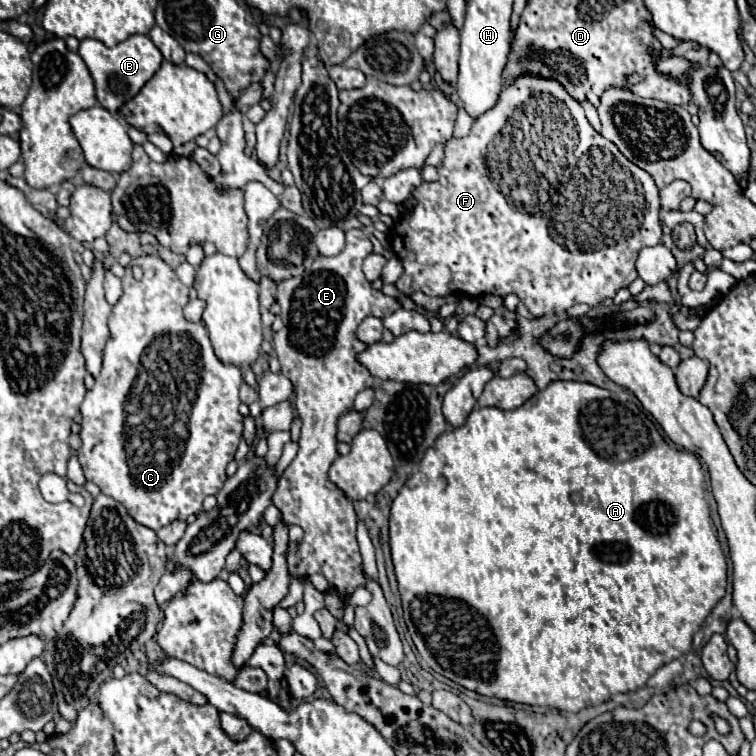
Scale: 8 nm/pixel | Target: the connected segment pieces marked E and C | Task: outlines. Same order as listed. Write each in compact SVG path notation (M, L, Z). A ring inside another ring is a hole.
M360 228L346 230L346 248L338 256L318 256L312 266L296 278L282 280L278 284L278 296L276 302L282 306L282 320L284 328L274 334L274 350L282 366L282 374L292 382L296 392L296 410L302 418L302 434L300 434L300 448L296 458L290 462L290 466L284 470L282 478L278 480L278 488L272 496L274 506L282 512L282 522L286 526L300 526L304 530L304 538L300 542L288 542L286 562L288 572L292 578L304 578L310 572L318 572L328 580L330 590L340 594L342 598L348 598L356 588L366 584L366 576L362 570L362 556L358 550L356 540L356 512L352 508L352 502L328 480L328 468L336 460L336 422L338 418L352 406L358 392L372 388L378 380L370 376L370 372L356 362L356 354L366 348L356 338L356 328L366 316L384 318L400 308L396 298L384 296L380 290L374 290L370 282L364 278L362 262L372 252L372 242Z
M158 256L134 258L126 266L122 286L124 286L124 294L118 300L118 304L112 308L112 314L110 314L110 320L108 320L110 338L108 338L106 350L104 350L102 372L96 378L94 388L90 392L86 392L86 398L84 398L82 406L80 406L80 412L82 412L82 424L80 424L82 426L82 430L80 430L82 446L78 450L78 460L80 460L80 466L82 466L84 476L86 476L88 482L94 482L102 490L102 494L106 494L106 496L114 498L116 502L124 504L128 514L138 524L158 532L162 526L166 526L166 524L170 524L174 520L186 520L192 514L200 514L202 512L202 500L206 496L218 494L218 490L226 482L226 466L228 466L230 460L234 460L234 454L238 450L238 442L242 438L242 414L238 412L238 406L240 406L238 388L242 384L242 374L240 374L240 368L236 368L234 364L224 364L212 352L212 344L208 340L208 330L204 328L204 324L194 324L194 322L188 322L184 318L182 310L188 304L188 288L178 280L174 270L164 260L160 260ZM134 266L142 268L142 272L144 272L142 280L134 280L134 276L132 276Z

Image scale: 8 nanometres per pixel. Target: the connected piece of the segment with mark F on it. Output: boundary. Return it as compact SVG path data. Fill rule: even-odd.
M522 76L516 78L510 86L504 86L500 92L498 104L482 114L468 136L464 138L450 138L446 142L446 154L442 162L438 164L438 180L436 182L424 182L416 188L412 194L416 204L414 208L402 216L390 230L390 240L396 256L402 260L404 272L394 284L404 296L410 296L410 292L424 292L426 296L434 298L446 298L450 294L466 294L470 298L476 296L486 296L486 294L516 294L520 298L516 314L534 320L544 314L560 314L570 310L576 304L590 304L596 306L604 298L612 298L616 290L628 288L632 280L636 280L636 256L644 246L654 246L662 238L662 226L658 220L658 210L660 210L660 198L658 198L658 188L650 174L634 166L630 160L626 160L616 146L612 146L604 136L596 134L592 126L588 124L584 116L584 108L568 96L568 92L554 80L544 80L544 78L534 78L534 76ZM498 184L508 186L508 196L498 190Z

